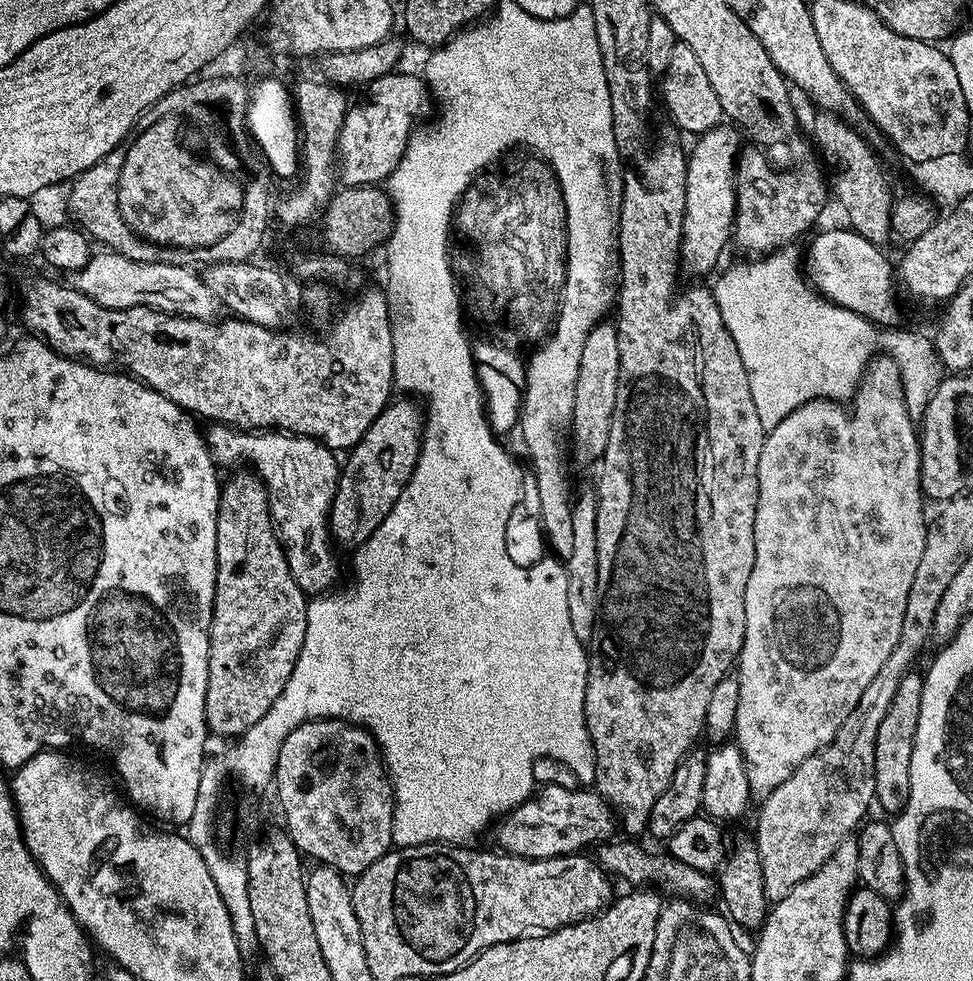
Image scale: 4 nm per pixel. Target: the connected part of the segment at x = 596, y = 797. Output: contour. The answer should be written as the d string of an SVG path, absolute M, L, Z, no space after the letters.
M546 784L533 791L507 816L500 817L495 828L496 840L500 843L497 845L503 851L511 856L525 856L528 860L545 860L580 854L588 850L584 848L591 849L607 841L615 833L612 831L617 831L618 817L612 805L595 790Z

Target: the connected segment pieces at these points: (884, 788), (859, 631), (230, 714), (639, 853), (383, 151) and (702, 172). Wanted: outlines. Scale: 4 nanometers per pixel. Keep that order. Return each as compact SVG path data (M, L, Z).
M911 672L903 676L894 693L894 699L878 726L875 739L875 803L890 816L905 808L910 796L910 761L913 757L914 739L917 738L918 714L921 713L921 694L924 689L923 675Z
M880 354L873 359L867 372L864 373L864 377L861 378L859 386L856 387L856 394L849 404L839 400L811 400L802 406L798 406L798 410L794 410L786 418L782 418L782 422L778 422L778 426L767 429L762 446L762 458L758 458L758 506L754 518L754 570L750 570L750 582L746 582L746 634L738 661L740 685L738 686L738 718L736 719L736 731L734 733L734 742L740 747L740 753L746 766L746 782L750 782L753 797L763 798L769 796L774 790L778 790L778 786L782 786L782 782L786 782L786 778L790 778L790 774L794 774L794 770L798 770L798 766L802 766L802 762L806 762L806 758L810 758L810 754L822 750L822 746L826 746L832 741L834 734L838 734L838 726L842 726L842 722L846 722L850 710L854 710L854 706L858 706L858 698L862 698L866 685L878 675L878 670L882 670L886 658L890 658L890 653L894 651L894 646L898 646L898 634L902 634L902 617L906 611L906 597L910 595L910 585L914 582L914 573L918 571L918 562L922 562L922 550L926 550L928 524L926 523L926 516L924 520L924 504L926 505L926 497L920 490L920 438L918 428L904 401L904 391L902 390L898 366L888 356Z
M236 470L229 476L232 477L223 481L220 490L220 505L216 511L216 593L212 607L212 625L208 631L210 654L208 655L208 681L206 682L206 722L208 731L213 737L232 736L228 738L238 738L268 713L270 706L274 706L274 702L283 694L286 682L290 682L290 674L298 662L298 654L302 650L302 642L306 638L309 597L298 586L298 582L286 562L284 547L280 544L280 537L276 535L276 525L272 522L272 510L268 505L268 491L264 489L260 477L251 470Z
M623 838L624 840L609 839L601 843L595 849L594 859L609 877L617 878L621 876L628 886L651 886L661 893L667 894L672 898L681 900L690 900L693 902L708 902L711 896L714 896L714 880L709 873L694 870L694 866L686 866L686 862L678 862L673 856L661 854L655 856L632 838Z
M393 70L382 74L382 78L374 78L366 86L368 100L362 101L361 104L353 103L344 116L336 143L336 167L341 185L350 188L380 186L387 181L388 177L392 175L392 171L398 166L408 145L408 140L417 127L416 119L423 114L424 107L430 104L430 89L423 79L417 73L415 76L412 72L400 71Z
M721 122L709 132L699 133L697 140L700 141L687 153L686 214L682 218L682 240L680 241L682 257L680 270L685 277L704 276L707 272L717 271L716 263L719 262L724 247L728 243L730 245L733 243L736 223L736 162L742 151L741 133L731 123Z

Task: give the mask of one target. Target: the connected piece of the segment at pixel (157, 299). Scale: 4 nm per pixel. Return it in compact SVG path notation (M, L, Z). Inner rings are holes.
M111 250L100 251L74 276L74 287L94 302L107 308L146 306L175 316L189 316L195 320L215 321L221 315L221 302L214 294L210 294L210 286L206 286L199 271L191 267L183 268L180 264L155 264L152 260L136 260L137 258L123 256L122 253Z

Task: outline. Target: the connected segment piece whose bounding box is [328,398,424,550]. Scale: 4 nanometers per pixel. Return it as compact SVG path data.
M396 398L385 406L382 414L374 418L370 430L366 430L366 434L362 434L359 442L347 453L348 461L343 461L340 480L336 483L336 493L332 499L332 511L328 513L330 536L339 547L341 544L344 548L355 550L367 542L370 534L374 534L374 530L382 526L386 514L394 510L394 502L398 502L402 490L414 474L414 466L420 453L420 437L424 434L424 417L421 405L415 399L400 399L404 400Z

